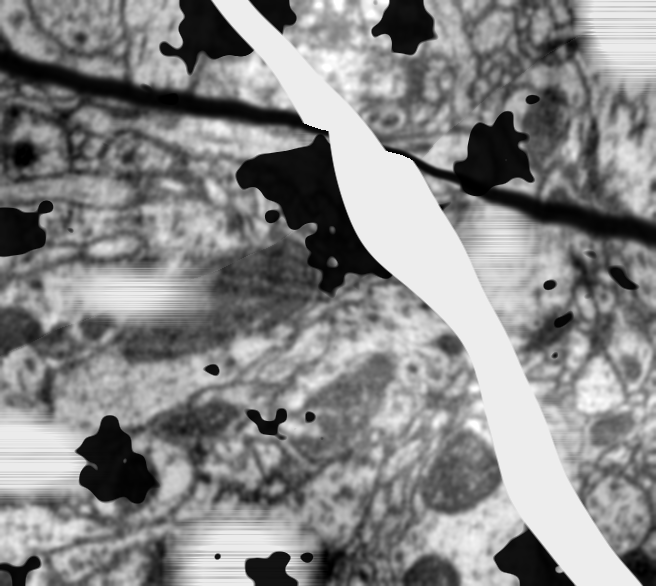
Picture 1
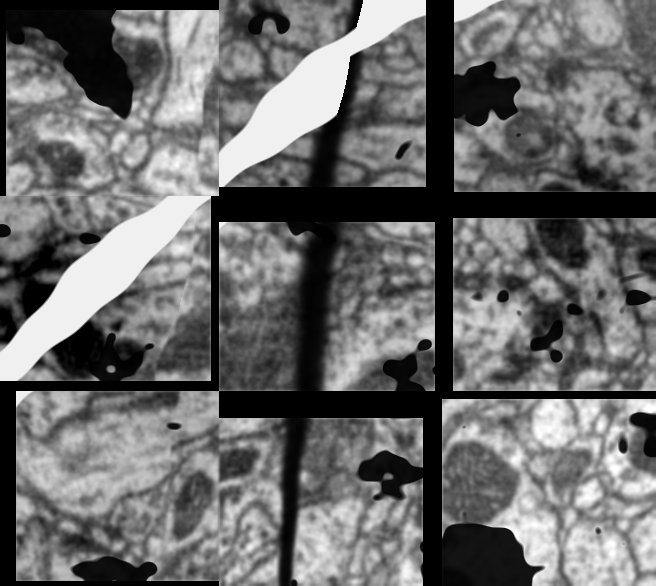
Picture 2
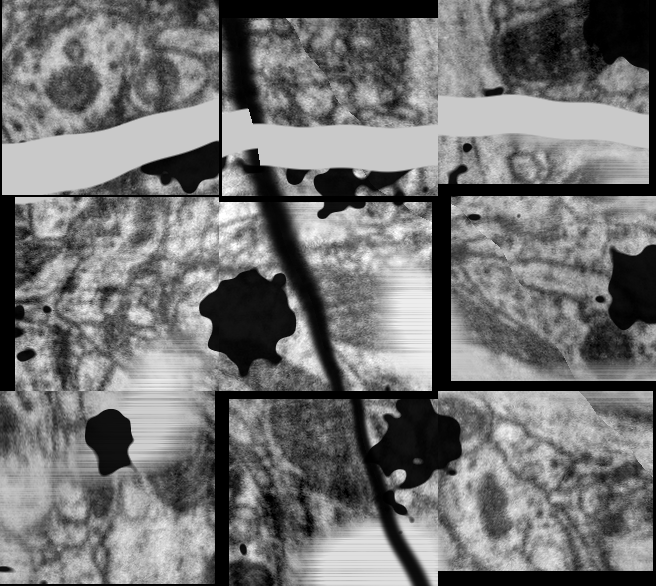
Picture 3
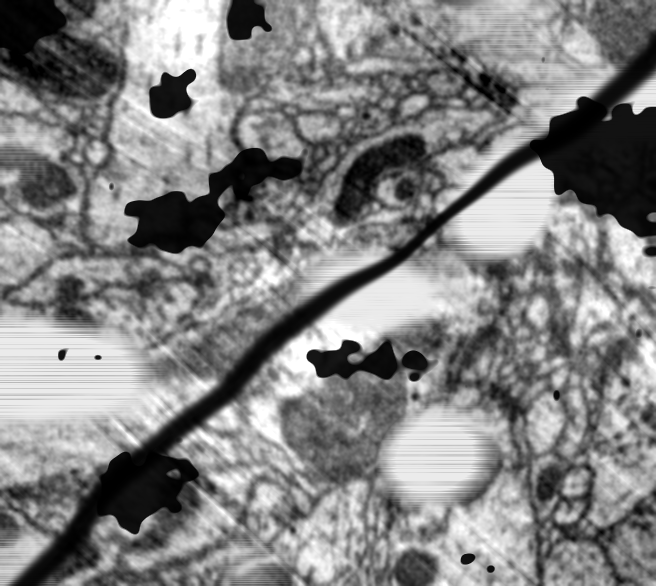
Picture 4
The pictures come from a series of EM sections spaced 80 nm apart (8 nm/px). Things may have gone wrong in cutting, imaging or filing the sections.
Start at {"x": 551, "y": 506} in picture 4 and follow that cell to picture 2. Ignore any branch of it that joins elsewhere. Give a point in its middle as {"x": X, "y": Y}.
{"x": 571, "y": 466}

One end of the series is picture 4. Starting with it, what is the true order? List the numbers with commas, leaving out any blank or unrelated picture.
4, 3, 2, 1

